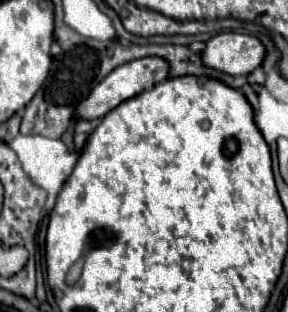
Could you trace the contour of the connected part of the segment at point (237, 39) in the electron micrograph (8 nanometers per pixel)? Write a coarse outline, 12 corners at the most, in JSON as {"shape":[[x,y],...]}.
{"shape":[[221,32],[201,50],[203,66],[245,76],[261,66],[265,46]]}

